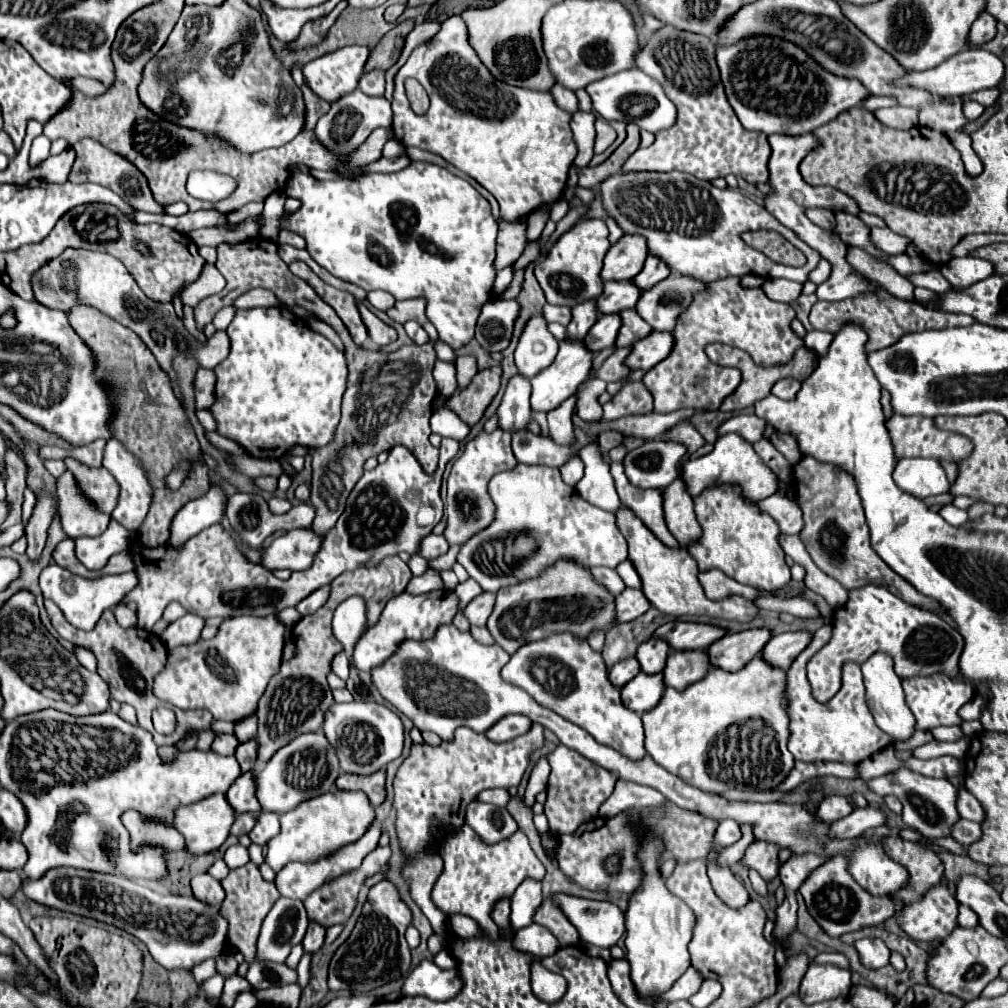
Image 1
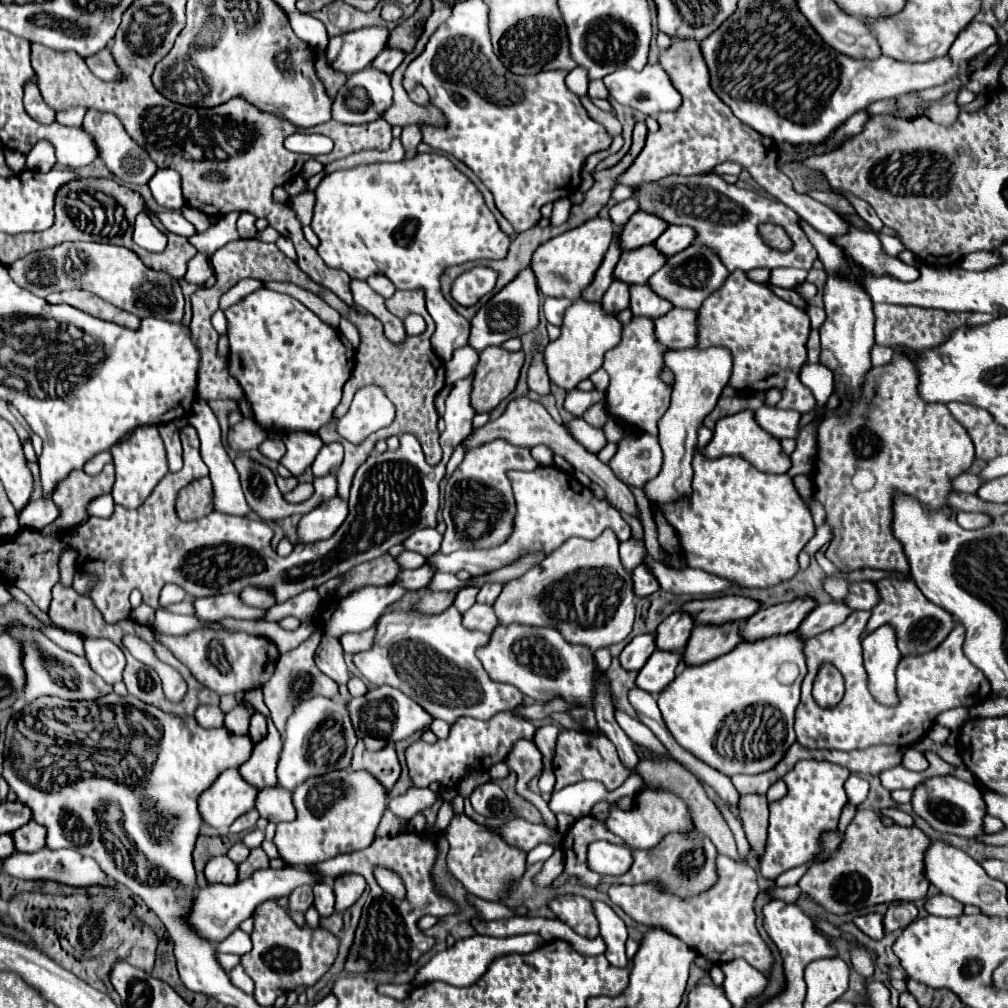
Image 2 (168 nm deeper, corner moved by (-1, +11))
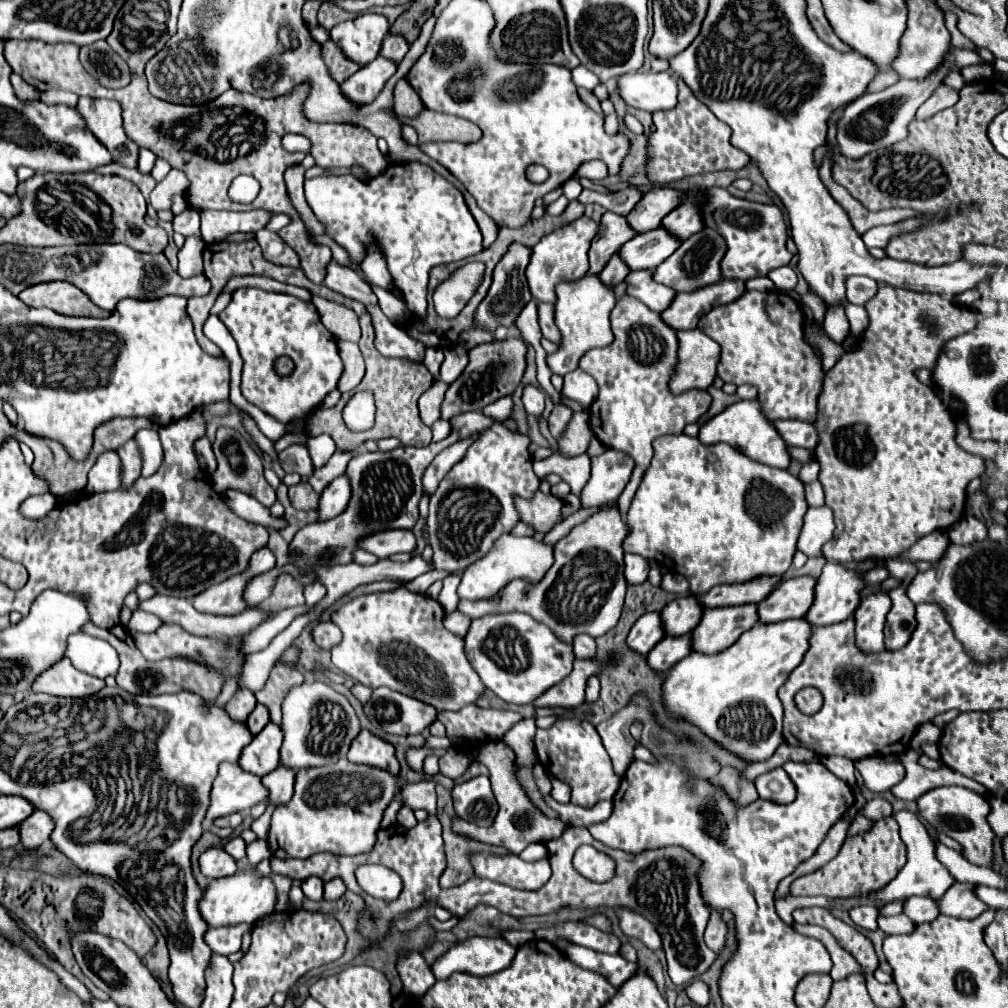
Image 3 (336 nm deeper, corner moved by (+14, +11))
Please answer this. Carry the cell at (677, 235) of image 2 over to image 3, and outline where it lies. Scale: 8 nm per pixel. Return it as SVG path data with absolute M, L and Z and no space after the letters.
M690 200L690 202L680 204L668 216L664 216L662 226L668 226L668 230L672 230L672 234L676 234L676 238L680 238L680 242L684 238L690 238L692 234L696 234L698 230L704 228L704 224L702 224L702 202Z

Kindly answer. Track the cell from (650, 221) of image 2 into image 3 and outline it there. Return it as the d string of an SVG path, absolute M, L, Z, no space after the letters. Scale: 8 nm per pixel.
M656 188L652 192L648 192L636 206L634 210L626 216L628 224L638 232L648 232L656 226L660 226L662 218L674 210L680 204L680 190L674 188Z

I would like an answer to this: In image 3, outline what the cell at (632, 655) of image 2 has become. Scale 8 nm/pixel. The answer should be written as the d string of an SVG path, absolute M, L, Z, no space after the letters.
M648 612L632 626L632 630L626 638L626 644L630 650L646 656L662 638L664 638L664 630L662 630L662 622L660 622L660 614Z

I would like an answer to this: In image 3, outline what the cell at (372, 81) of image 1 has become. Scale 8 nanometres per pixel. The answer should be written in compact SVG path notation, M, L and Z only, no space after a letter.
M388 34L382 42L382 48L380 48L380 56L384 58L392 58L392 62L400 62L404 58L404 54L408 52L408 42L402 38L402 36L392 36Z

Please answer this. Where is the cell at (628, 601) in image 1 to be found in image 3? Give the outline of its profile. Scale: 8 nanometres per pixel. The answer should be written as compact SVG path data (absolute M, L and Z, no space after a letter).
M624 554L624 576L628 584L640 584L648 578L648 562L636 554Z

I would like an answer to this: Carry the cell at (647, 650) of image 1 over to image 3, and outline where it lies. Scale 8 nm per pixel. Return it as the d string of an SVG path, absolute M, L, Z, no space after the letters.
M694 596L690 598L676 598L660 612L662 626L666 636L684 636L692 632L692 626L700 622L702 606L696 602Z

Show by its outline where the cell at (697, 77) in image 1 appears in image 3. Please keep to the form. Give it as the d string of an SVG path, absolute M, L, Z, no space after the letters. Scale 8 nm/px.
M674 74L674 78L680 86L678 104L672 110L662 110L652 116L656 130L648 138L648 180L654 184L668 184L694 174L744 168L750 158L730 144L732 132L728 130L728 126L724 126L724 122L720 122L700 100L696 100L692 90L684 86L680 76Z

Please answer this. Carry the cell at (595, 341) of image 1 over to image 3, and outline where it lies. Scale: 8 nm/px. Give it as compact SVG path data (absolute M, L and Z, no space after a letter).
M612 256L610 258L610 262L606 264L606 268L598 274L598 278L604 282L604 284L608 284L608 286L616 286L616 284L620 284L624 278L626 278L626 274L628 274L630 270L626 268L626 264L618 258L618 256Z

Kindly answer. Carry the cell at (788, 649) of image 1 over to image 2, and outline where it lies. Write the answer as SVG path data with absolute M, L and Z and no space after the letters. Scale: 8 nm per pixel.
M841 600L841 602L827 602L817 606L799 626L799 634L803 634L803 638L811 638L817 636L825 630L831 630L831 626L839 626L841 622L845 622L845 618L851 614L853 610Z

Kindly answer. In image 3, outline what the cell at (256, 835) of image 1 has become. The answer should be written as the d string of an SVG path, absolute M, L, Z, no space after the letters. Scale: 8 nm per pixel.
M276 768L270 774L262 776L262 784L268 790L268 804L280 806L292 798L294 792L294 770L290 768Z

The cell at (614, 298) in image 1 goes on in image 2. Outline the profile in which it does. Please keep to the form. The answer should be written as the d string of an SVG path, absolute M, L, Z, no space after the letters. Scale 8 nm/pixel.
M655 244L639 246L635 250L625 250L615 268L615 278L623 278L627 284L647 282L661 266L667 262L667 256L657 250Z

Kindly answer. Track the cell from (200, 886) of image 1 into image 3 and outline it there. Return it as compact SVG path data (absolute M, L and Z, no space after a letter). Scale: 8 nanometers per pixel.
M220 846L208 848L202 856L200 856L200 870L206 878L222 878L222 876L230 876L236 872L236 862L230 854L224 854L224 850Z

